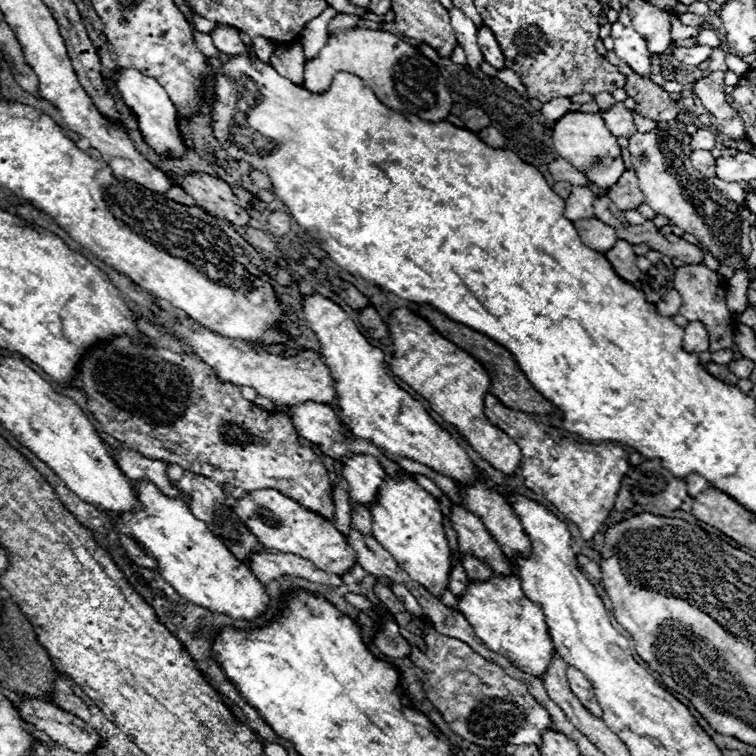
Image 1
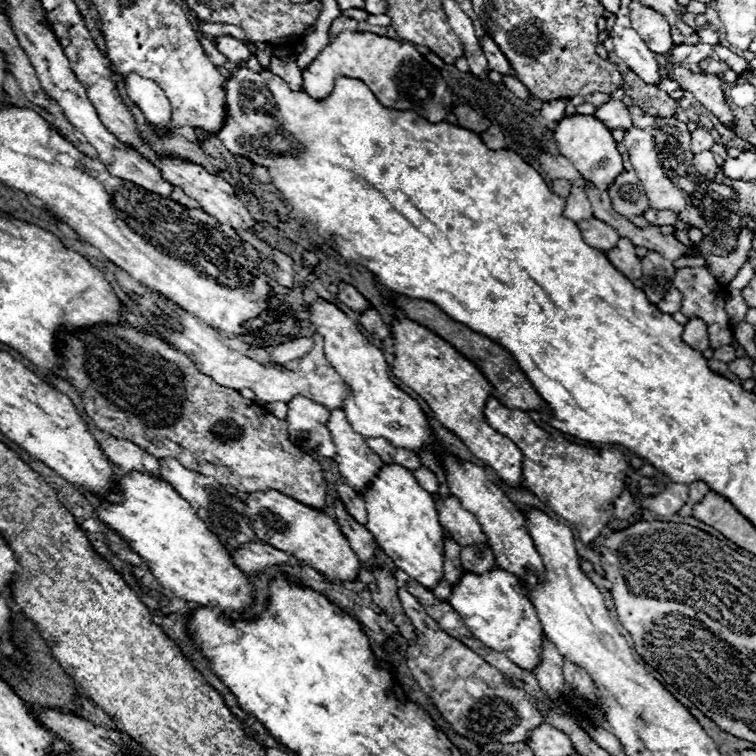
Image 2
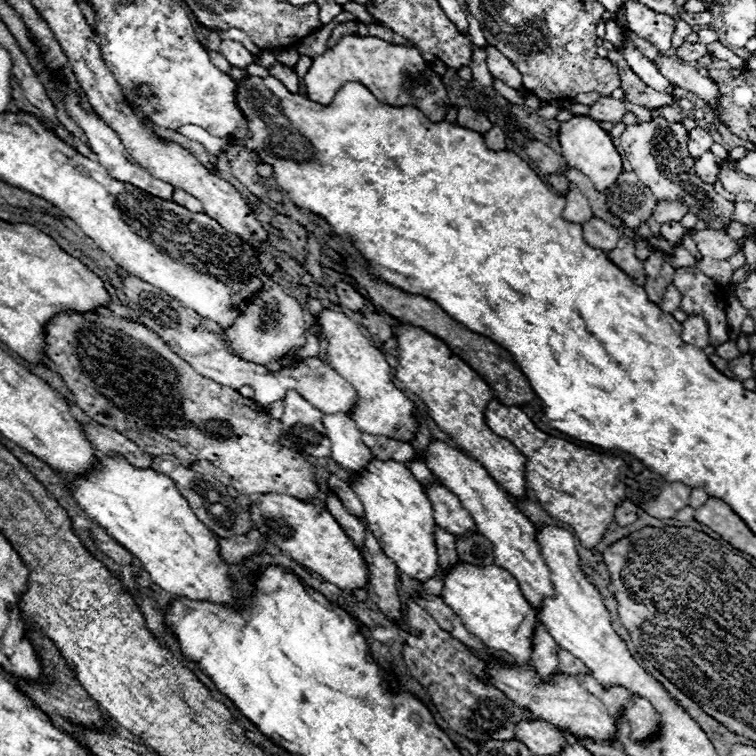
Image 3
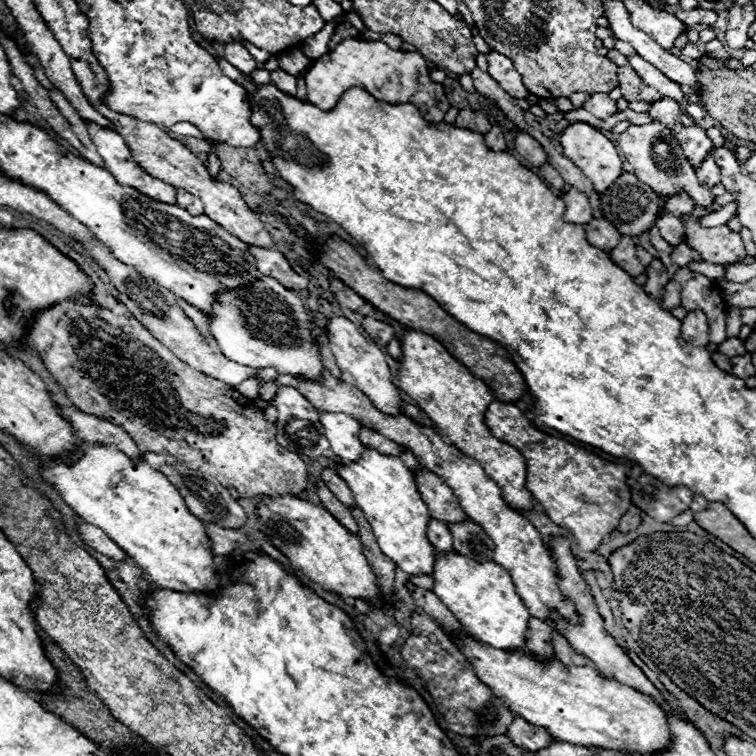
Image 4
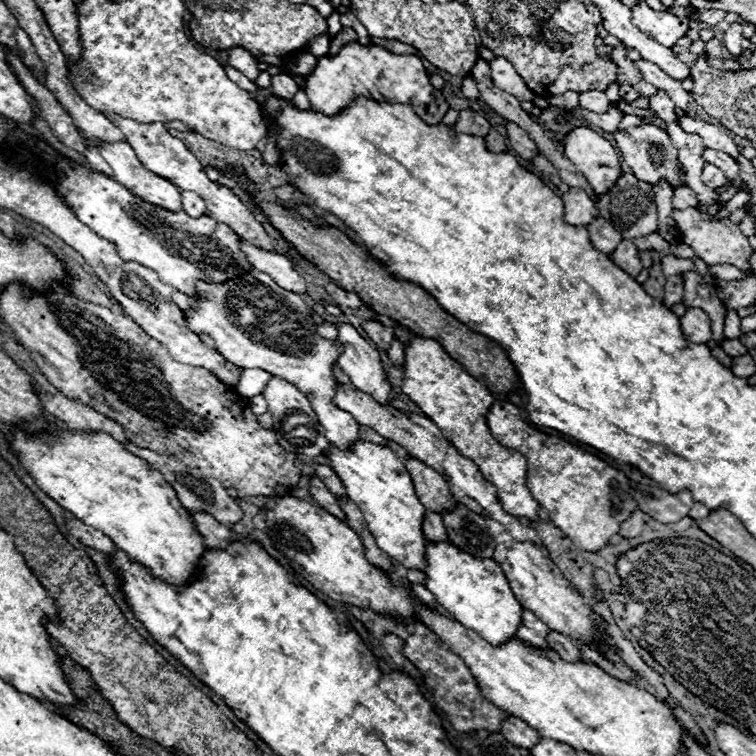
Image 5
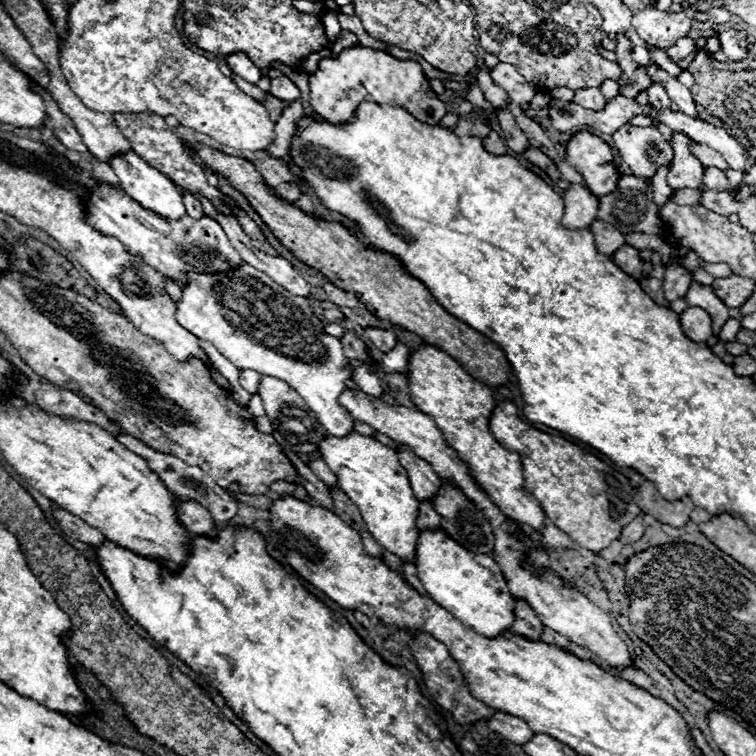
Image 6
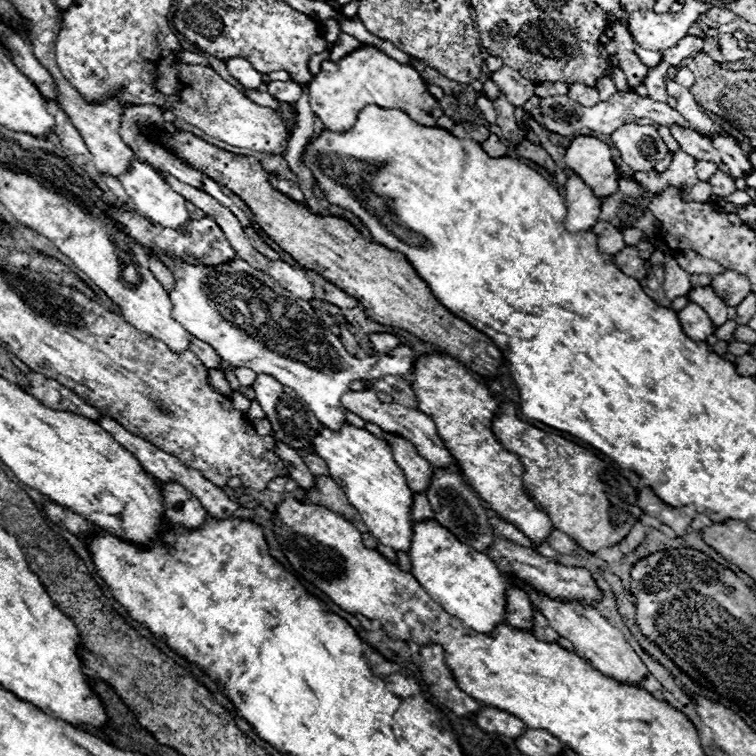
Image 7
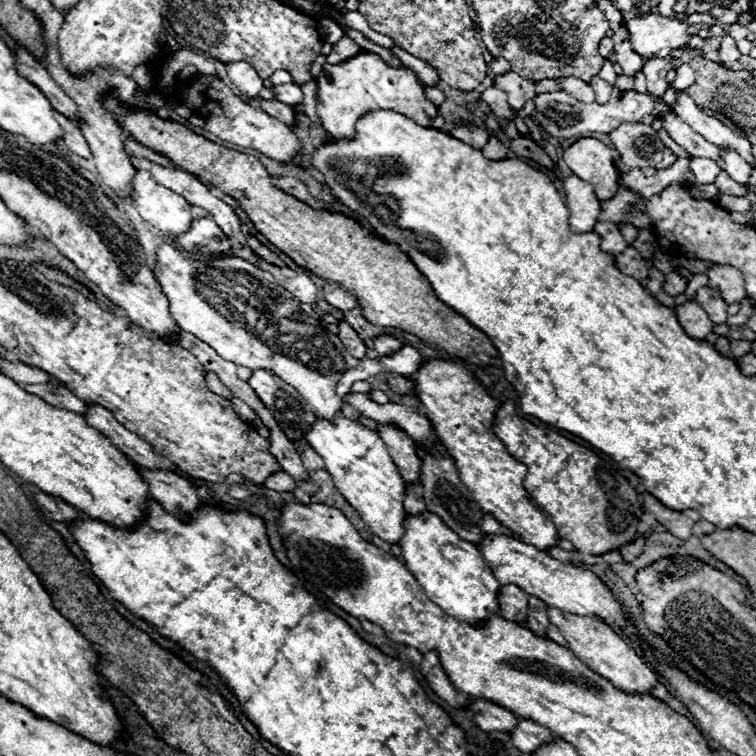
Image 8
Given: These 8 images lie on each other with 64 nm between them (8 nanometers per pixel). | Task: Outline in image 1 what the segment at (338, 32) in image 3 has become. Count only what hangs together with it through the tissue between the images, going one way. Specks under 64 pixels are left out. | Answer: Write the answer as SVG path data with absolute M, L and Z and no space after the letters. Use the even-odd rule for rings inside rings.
M336 14L332 20L330 20L330 24L328 24L328 30L330 32L334 32L336 28L354 28L356 24L358 24L358 16L354 16L354 14Z

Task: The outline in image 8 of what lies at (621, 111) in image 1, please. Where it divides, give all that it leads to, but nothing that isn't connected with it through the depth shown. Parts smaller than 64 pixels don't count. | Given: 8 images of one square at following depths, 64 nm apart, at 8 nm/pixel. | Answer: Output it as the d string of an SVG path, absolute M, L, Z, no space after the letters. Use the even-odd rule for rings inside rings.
M560 78L558 80L562 84L562 90L566 90L570 96L574 96L576 100L584 102L584 104L590 104L590 102L596 102L596 96L594 96L594 90L590 88L590 84L578 80L578 78Z

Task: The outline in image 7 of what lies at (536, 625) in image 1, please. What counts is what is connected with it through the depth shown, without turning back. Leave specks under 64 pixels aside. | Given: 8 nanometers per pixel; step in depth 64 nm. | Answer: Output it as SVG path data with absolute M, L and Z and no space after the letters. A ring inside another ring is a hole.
M428 520L426 524L414 524L412 548L408 552L412 562L412 574L422 584L422 588L436 600L446 612L460 618L468 628L488 634L498 624L506 622L506 580L498 572L496 564L474 548L466 548L466 544L454 540L446 528L442 528L436 520Z

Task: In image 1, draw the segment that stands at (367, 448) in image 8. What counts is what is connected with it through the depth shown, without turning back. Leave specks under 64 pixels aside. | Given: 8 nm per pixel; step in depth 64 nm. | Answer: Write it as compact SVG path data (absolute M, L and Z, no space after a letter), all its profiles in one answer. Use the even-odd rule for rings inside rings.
M386 476L386 484L382 484L382 490L378 492L378 504L370 508L370 514L374 538L394 556L394 560L398 560L400 568L404 568L430 594L440 598L444 590L448 590L452 550L444 532L438 500L408 476L400 482Z

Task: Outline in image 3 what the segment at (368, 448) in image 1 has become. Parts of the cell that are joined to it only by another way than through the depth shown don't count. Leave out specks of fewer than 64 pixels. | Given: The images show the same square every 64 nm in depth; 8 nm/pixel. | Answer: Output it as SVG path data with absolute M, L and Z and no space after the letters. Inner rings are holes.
M288 392L282 416L282 444L310 456L330 456L330 440L322 424L324 412L314 408L298 392Z

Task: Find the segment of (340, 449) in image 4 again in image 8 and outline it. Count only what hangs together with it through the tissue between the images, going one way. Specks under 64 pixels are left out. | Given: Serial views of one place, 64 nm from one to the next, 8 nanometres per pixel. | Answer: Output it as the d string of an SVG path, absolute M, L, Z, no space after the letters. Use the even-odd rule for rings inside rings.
M168 242L156 254L158 268L154 276L168 296L172 318L182 330L194 334L214 348L218 356L236 366L272 370L280 380L294 386L310 404L312 412L324 420L332 422L340 414L342 398L356 380L368 380L380 372L410 376L424 362L412 346L404 346L392 356L378 360L352 358L310 304L296 300L268 272L254 268L238 256L194 260Z

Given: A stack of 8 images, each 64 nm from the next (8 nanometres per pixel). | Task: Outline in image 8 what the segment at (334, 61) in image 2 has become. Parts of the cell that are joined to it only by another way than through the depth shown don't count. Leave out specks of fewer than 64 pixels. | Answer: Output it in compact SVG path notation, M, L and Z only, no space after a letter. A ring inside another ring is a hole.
M366 50L344 64L324 64L320 76L316 76L316 114L326 132L334 138L354 136L358 118L368 110L402 112L424 128L430 128L432 120L438 116L438 108L426 98L424 84L410 68L394 68L378 54Z

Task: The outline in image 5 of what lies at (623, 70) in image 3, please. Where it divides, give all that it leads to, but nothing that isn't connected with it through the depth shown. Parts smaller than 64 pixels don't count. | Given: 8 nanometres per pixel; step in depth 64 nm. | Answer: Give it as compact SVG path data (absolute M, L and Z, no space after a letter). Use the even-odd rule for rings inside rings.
M622 42L610 52L610 56L612 56L612 62L618 64L618 86L620 86L622 100L632 102L632 100L650 98L652 94L656 94L656 88L642 78L638 68L634 68L634 62L626 56Z

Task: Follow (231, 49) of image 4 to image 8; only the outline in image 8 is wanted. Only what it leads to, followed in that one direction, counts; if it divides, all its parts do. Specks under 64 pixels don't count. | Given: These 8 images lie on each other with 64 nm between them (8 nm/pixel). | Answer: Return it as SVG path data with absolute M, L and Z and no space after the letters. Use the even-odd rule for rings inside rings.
M230 62L226 64L228 68L228 78L236 84L236 88L248 96L254 98L262 90L262 78L256 74L256 70L248 62Z

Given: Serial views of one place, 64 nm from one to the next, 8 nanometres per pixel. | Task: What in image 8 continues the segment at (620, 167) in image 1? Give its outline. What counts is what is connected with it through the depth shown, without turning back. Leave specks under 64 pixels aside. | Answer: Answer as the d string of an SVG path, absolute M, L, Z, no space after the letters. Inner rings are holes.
M580 138L566 152L568 168L594 186L598 200L610 200L618 192L618 170L612 162L612 150L596 138Z

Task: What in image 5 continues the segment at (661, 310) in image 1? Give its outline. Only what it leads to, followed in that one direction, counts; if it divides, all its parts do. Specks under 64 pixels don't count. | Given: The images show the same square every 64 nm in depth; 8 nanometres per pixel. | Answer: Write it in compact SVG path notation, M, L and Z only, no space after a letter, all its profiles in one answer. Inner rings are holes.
M680 276L666 278L666 284L664 284L664 306L672 308L674 304L682 302L682 294L684 294L682 278Z

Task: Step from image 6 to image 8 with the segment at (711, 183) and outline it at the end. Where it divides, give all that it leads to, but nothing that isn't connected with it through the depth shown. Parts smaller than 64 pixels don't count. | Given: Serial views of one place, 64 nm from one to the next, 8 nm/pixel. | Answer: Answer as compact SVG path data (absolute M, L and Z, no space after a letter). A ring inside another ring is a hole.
M724 170L716 176L714 186L718 188L720 194L730 194L730 196L742 196L742 194L746 194L746 190L738 182L734 182Z

